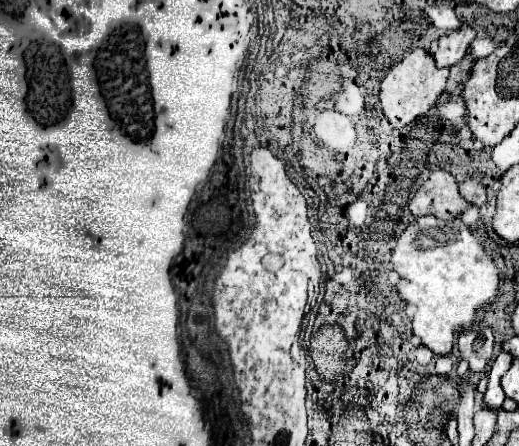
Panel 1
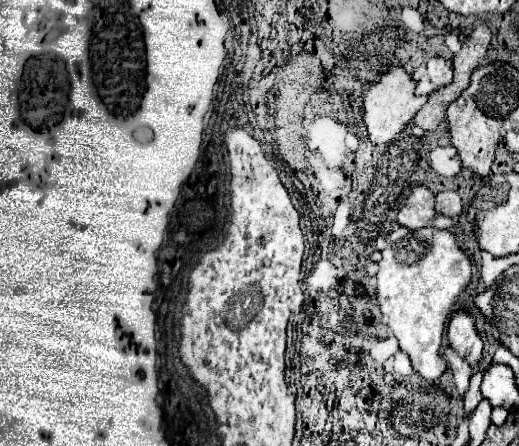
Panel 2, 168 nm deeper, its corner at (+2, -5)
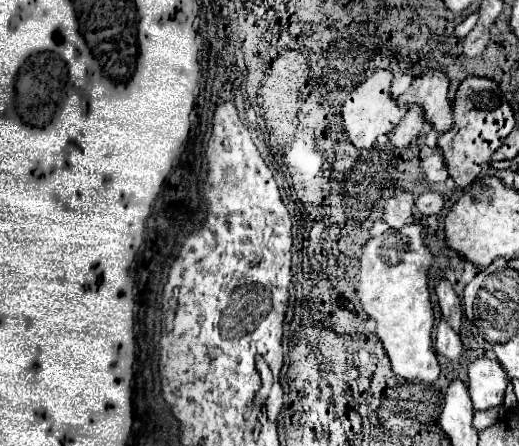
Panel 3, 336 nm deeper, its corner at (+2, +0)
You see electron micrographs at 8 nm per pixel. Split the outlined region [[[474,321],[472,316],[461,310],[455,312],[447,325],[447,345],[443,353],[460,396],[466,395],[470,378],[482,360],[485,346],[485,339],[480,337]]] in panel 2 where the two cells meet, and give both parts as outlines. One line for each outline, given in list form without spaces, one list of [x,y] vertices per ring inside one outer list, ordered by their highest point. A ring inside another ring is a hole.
[[[466,311],[455,312],[447,325],[445,342],[455,349],[458,356],[468,361],[471,369],[476,370],[482,360],[485,339],[480,337],[474,321]]]
[[[444,346],[443,353],[448,364],[447,369],[453,374],[457,392],[459,392],[460,396],[465,396],[474,370],[470,368],[467,360],[456,354],[455,349],[452,349],[452,347]]]

